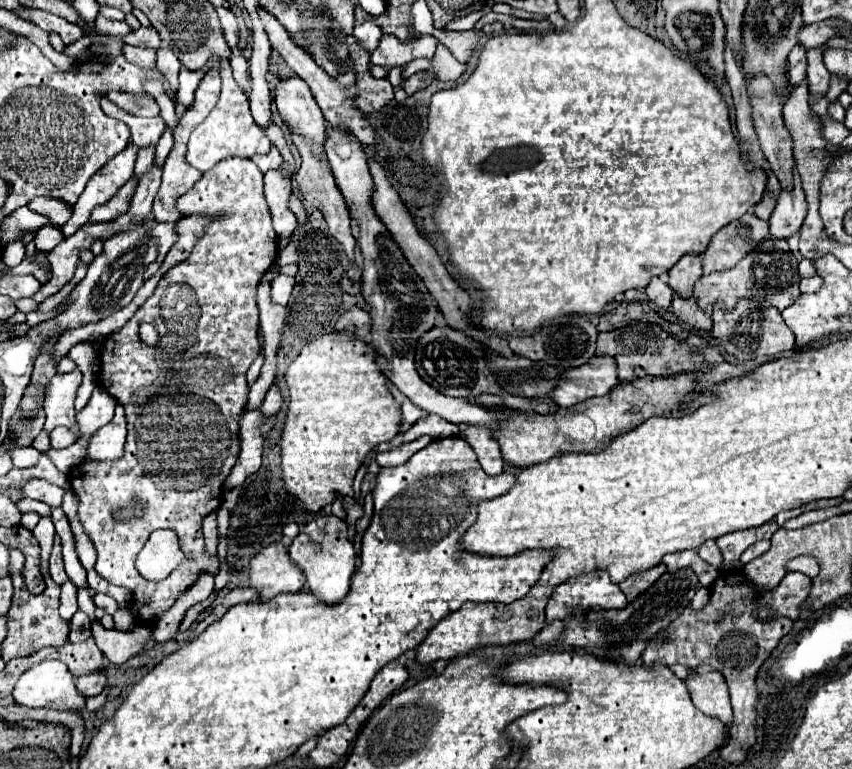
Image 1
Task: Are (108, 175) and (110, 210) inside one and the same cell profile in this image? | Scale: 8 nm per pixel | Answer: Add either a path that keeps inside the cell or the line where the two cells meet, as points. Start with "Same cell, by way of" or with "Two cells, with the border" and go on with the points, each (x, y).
Two cells, with the border (89, 221), (91, 212), (97, 206), (111, 200), (119, 191), (119, 188), (124, 186), (131, 179), (131, 176), (134, 175)

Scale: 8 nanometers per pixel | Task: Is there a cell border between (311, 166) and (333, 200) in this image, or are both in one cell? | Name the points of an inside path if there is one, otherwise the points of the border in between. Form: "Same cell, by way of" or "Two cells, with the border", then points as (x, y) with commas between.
Same cell, by way of (323, 181)

